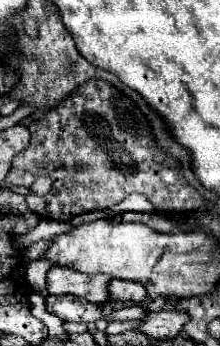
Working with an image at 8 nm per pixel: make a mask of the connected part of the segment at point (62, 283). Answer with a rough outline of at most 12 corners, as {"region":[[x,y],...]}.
{"region":[[50,267],[50,295],[70,293],[96,305],[110,299],[108,275]]}

